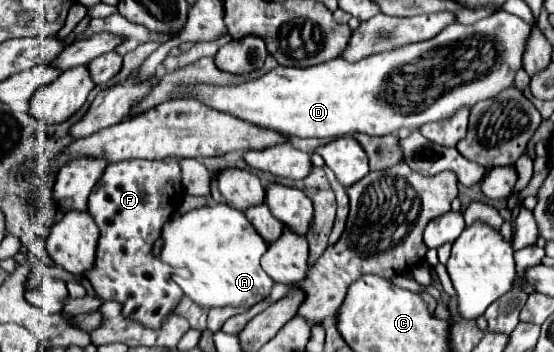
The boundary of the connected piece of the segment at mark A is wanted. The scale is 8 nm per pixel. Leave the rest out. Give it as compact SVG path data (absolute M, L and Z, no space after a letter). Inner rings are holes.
M205 205L183 215L175 213L163 227L163 239L165 247L159 257L175 269L173 281L197 305L214 307L209 311L231 305L231 317L235 316L240 311L234 307L253 307L263 301L273 287L271 277L259 265L259 259L269 245L259 237L247 217L229 205ZM183 271L185 275L179 275Z

